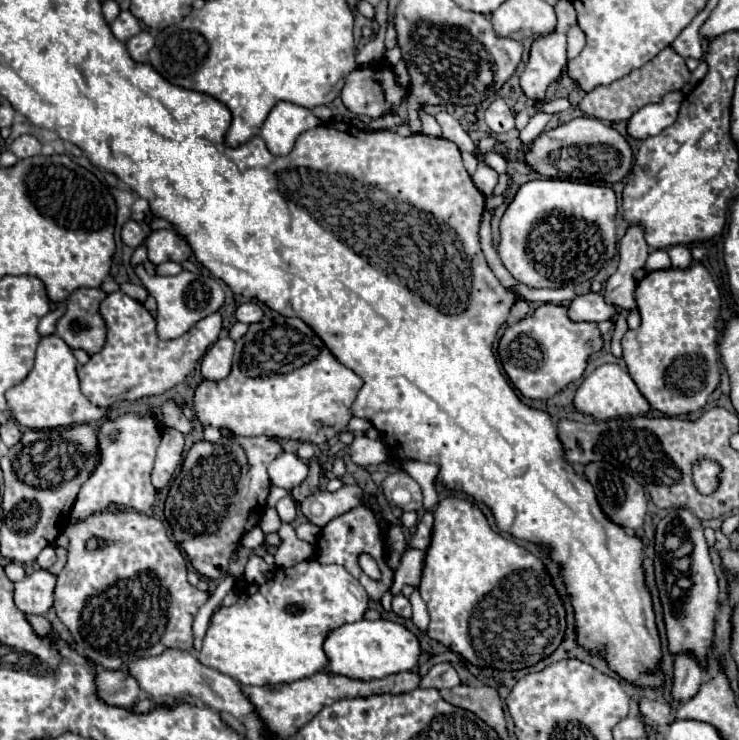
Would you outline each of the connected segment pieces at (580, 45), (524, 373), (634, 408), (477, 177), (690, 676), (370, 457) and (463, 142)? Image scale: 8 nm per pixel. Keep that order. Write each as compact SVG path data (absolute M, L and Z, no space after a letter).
M578 25L571 27L567 33L567 57L571 60L577 57L586 44L584 32Z
M543 304L531 316L523 318L521 322L517 322L505 330L505 334L499 340L497 352L499 352L501 366L507 372L509 380L525 398L547 400L547 398L555 396L561 388L565 388L569 382L581 378L585 372L589 354L593 354L595 350L601 350L601 346L603 346L603 338L601 338L597 324L593 324L593 322L571 322L567 318L567 306Z
M601 364L599 368L595 368L579 386L579 390L575 394L575 408L597 420L607 420L607 418L611 420L611 418L625 416L625 414L639 416L639 414L647 414L651 410L649 402L639 392L637 384L629 376L629 372L625 368L621 368L619 364Z
M477 156L477 160L479 160L479 166L477 166L477 172L473 174L473 184L483 194L491 194L493 188L497 186L499 175L485 164L485 160L481 156Z
M679 654L675 658L675 670L673 670L673 686L671 695L673 700L687 702L699 692L699 686L703 682L703 672L697 664L697 660L689 654Z
M355 436L351 444L351 460L357 466L377 466L389 460L387 448L383 442L371 440L367 436Z
M437 112L435 118L437 118L437 122L441 124L443 136L445 136L447 140L455 142L463 152L475 152L475 144L471 142L469 134L461 128L461 124L459 124L451 114L447 114L447 112Z

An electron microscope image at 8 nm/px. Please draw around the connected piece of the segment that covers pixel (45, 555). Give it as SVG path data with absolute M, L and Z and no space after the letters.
M53 546L43 548L41 554L37 556L37 564L39 564L41 568L49 568L53 562L55 562L55 548L53 548Z

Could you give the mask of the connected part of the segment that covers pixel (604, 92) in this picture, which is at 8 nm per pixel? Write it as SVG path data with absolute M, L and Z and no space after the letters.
M665 48L653 60L649 60L649 64L635 68L621 80L615 80L613 84L607 84L607 86L597 86L593 88L593 92L587 92L585 98L579 102L579 108L587 116L607 120L607 122L629 120L637 110L641 110L651 102L659 102L667 92L681 90L689 82L689 78L691 78L691 72L687 70L685 60L673 48Z

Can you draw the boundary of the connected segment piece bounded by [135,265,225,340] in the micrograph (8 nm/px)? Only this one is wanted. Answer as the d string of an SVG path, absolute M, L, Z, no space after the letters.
M143 265L135 266L135 273L149 290L149 294L157 300L157 336L161 336L161 340L173 340L177 336L183 336L193 324L217 312L225 300L221 284L207 274L197 276L183 270L177 276L149 276Z

